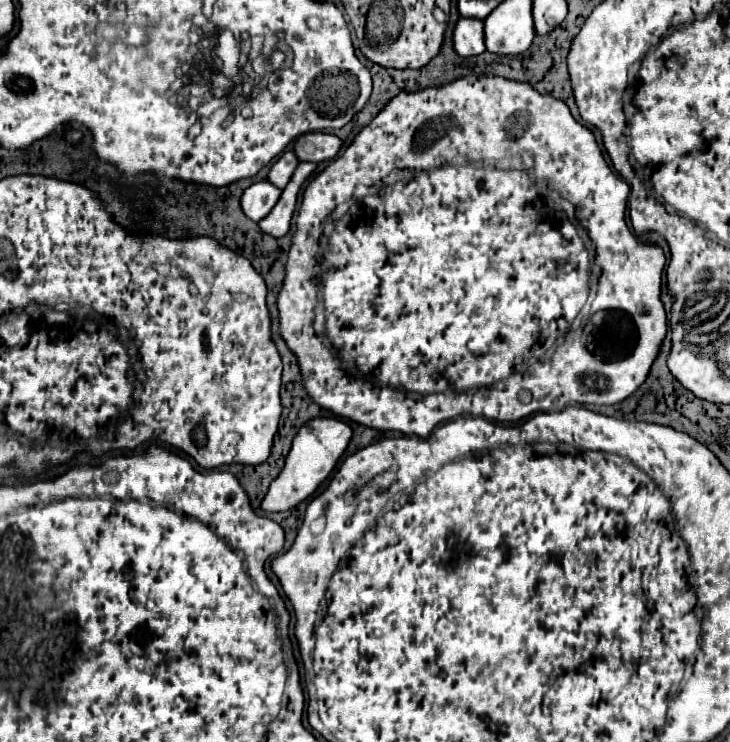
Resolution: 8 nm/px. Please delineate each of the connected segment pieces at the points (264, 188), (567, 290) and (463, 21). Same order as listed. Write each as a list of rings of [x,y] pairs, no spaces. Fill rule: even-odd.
[[[262,180],[244,190],[240,204],[242,204],[244,214],[250,220],[258,222],[272,210],[272,206],[276,204],[278,198],[280,198],[280,190],[276,186],[272,186],[268,180]]]
[[[484,74],[484,76],[464,76],[464,78],[456,78],[456,80],[452,80],[452,82],[448,82],[448,84],[442,84],[442,86],[434,86],[434,88],[424,88],[424,90],[416,90],[416,92],[400,92],[400,94],[398,94],[398,96],[394,96],[394,98],[392,98],[392,100],[390,100],[390,102],[388,102],[388,104],[386,104],[386,106],[384,106],[384,108],[382,108],[382,110],[380,110],[380,112],[378,112],[378,114],[376,114],[376,118],[374,118],[374,120],[372,120],[372,122],[370,122],[370,124],[368,124],[368,126],[364,126],[364,128],[362,128],[362,130],[360,130],[360,132],[358,132],[358,134],[356,134],[356,138],[354,138],[354,142],[352,142],[352,144],[350,144],[350,146],[348,146],[348,148],[346,148],[346,150],[344,150],[344,154],[342,154],[342,156],[336,156],[336,158],[334,158],[334,160],[332,160],[332,162],[330,162],[330,164],[328,164],[328,166],[326,166],[326,168],[324,168],[324,170],[322,170],[322,172],[320,172],[320,174],[318,174],[318,176],[316,176],[316,178],[314,178],[314,180],[312,180],[312,182],[310,182],[310,184],[308,184],[308,186],[306,186],[306,190],[304,190],[304,196],[302,196],[302,206],[300,206],[300,208],[299,208],[299,210],[298,210],[298,215],[297,215],[297,219],[296,219],[296,234],[294,234],[294,240],[292,240],[292,243],[291,243],[291,246],[290,246],[290,249],[289,249],[289,252],[288,252],[288,258],[287,258],[287,262],[286,262],[286,265],[285,265],[285,273],[286,273],[286,275],[285,275],[285,278],[284,278],[284,286],[282,286],[282,290],[280,290],[280,294],[278,294],[278,310],[280,310],[280,336],[282,336],[282,340],[284,340],[284,342],[286,342],[286,346],[288,346],[288,348],[290,348],[290,350],[292,350],[292,352],[294,352],[294,356],[296,356],[296,360],[298,360],[298,366],[300,366],[300,372],[302,372],[302,382],[304,382],[304,390],[306,390],[306,392],[308,392],[308,396],[310,396],[310,398],[312,398],[312,402],[314,402],[314,404],[318,404],[318,406],[320,406],[320,408],[326,408],[326,410],[330,410],[330,412],[332,412],[332,414],[336,414],[336,416],[340,416],[340,418],[344,418],[344,420],[352,420],[352,422],[358,422],[358,424],[362,424],[362,426],[368,426],[368,428],[374,428],[374,430],[380,430],[380,432],[386,432],[386,430],[396,430],[396,432],[402,432],[402,434],[414,434],[414,436],[420,436],[420,438],[426,438],[426,436],[428,436],[428,434],[430,434],[430,432],[432,432],[432,428],[422,428],[422,416],[428,416],[428,414],[426,414],[426,408],[428,408],[428,402],[430,402],[430,394],[446,394],[446,392],[454,392],[454,398],[456,398],[456,402],[448,402],[448,406],[442,406],[442,408],[444,408],[444,410],[442,410],[442,416],[444,416],[444,418],[454,418],[454,416],[460,416],[460,414],[466,414],[466,412],[468,412],[468,410],[466,410],[466,408],[468,408],[468,400],[470,400],[470,414],[474,414],[474,416],[484,416],[484,418],[488,418],[488,420],[494,420],[494,422],[518,422],[518,420],[522,420],[522,418],[526,418],[526,416],[530,416],[530,414],[532,414],[532,412],[556,412],[556,410],[560,410],[560,408],[564,408],[564,406],[571,406],[571,405],[596,405],[596,406],[608,406],[608,405],[613,405],[613,404],[618,404],[618,402],[622,402],[622,400],[626,400],[626,398],[628,398],[628,396],[632,396],[632,394],[634,394],[634,392],[636,392],[636,390],[638,390],[638,388],[640,388],[640,386],[642,386],[642,384],[644,384],[644,382],[646,382],[646,376],[648,376],[648,372],[650,372],[650,368],[652,368],[652,364],[654,364],[654,360],[656,360],[656,356],[658,356],[658,352],[660,352],[660,346],[662,346],[662,342],[664,342],[664,338],[666,338],[666,310],[664,310],[664,304],[662,304],[662,300],[660,300],[660,286],[662,286],[662,268],[664,268],[664,262],[666,262],[666,258],[664,258],[664,252],[662,252],[662,248],[660,248],[660,246],[656,246],[656,244],[652,244],[652,242],[648,242],[648,240],[642,240],[642,238],[640,238],[640,236],[636,236],[636,234],[634,234],[634,232],[630,232],[630,228],[628,228],[628,226],[626,226],[626,218],[624,218],[624,212],[626,212],[626,200],[628,200],[628,194],[630,194],[630,186],[628,186],[628,184],[626,184],[626,182],[624,182],[624,180],[622,180],[622,178],[618,178],[618,176],[616,176],[616,174],[614,174],[614,172],[612,172],[612,170],[610,170],[610,168],[608,168],[608,164],[606,164],[606,160],[604,160],[604,156],[602,156],[602,150],[600,150],[600,148],[598,148],[598,144],[596,144],[596,138],[594,138],[594,134],[592,134],[592,132],[590,132],[590,130],[588,130],[588,128],[586,128],[586,126],[582,126],[582,124],[578,124],[578,122],[576,122],[576,120],[574,120],[574,118],[572,118],[572,114],[570,114],[570,108],[568,108],[568,106],[566,106],[566,104],[564,104],[564,100],[560,100],[560,98],[546,98],[546,96],[544,96],[544,94],[540,94],[540,92],[538,92],[538,90],[534,90],[534,86],[532,86],[532,84],[528,84],[528,82],[516,82],[516,80],[510,80],[510,78],[502,78],[502,76],[488,76],[488,74]],[[394,168],[410,168],[410,170],[412,170],[412,176],[408,176],[408,178],[402,178],[402,180],[398,180],[398,182],[394,182],[394,184],[392,184],[392,186],[382,186],[382,188],[386,188],[386,190],[390,190],[390,192],[378,192],[378,194],[376,194],[376,200],[378,200],[378,204],[376,204],[376,212],[372,212],[372,216],[370,216],[370,220],[368,220],[368,222],[350,222],[350,220],[344,220],[344,218],[338,218],[338,220],[332,220],[332,226],[334,226],[334,230],[332,230],[332,232],[330,232],[330,234],[328,234],[328,240],[326,240],[326,246],[324,246],[324,252],[321,252],[321,251],[320,251],[320,236],[322,236],[322,232],[324,232],[324,222],[326,222],[326,220],[330,220],[330,212],[332,212],[332,208],[334,208],[334,206],[336,206],[336,204],[340,204],[340,202],[346,202],[346,200],[348,200],[348,198],[350,198],[350,194],[352,194],[352,192],[354,192],[354,188],[356,188],[356,184],[366,184],[366,186],[376,186],[376,184],[380,184],[380,182],[382,182],[382,180],[384,180],[384,178],[386,178],[386,176],[388,176],[388,174],[390,174],[390,172],[392,172],[392,170],[394,170]],[[538,176],[541,176],[541,177],[540,177],[540,178],[542,178],[542,182],[545,182],[545,183],[546,183],[546,184],[547,184],[547,185],[548,185],[548,186],[550,186],[550,188],[552,188],[552,190],[556,190],[556,192],[558,192],[558,194],[560,194],[560,196],[562,196],[562,198],[566,198],[566,200],[570,200],[570,202],[572,202],[572,204],[574,204],[574,206],[576,206],[576,218],[578,218],[578,220],[580,220],[580,226],[582,226],[582,228],[586,228],[586,230],[588,230],[588,234],[590,234],[590,238],[592,238],[592,240],[594,240],[594,242],[596,242],[596,248],[598,248],[598,252],[596,252],[596,258],[592,258],[592,254],[590,254],[590,250],[588,250],[588,246],[586,246],[586,242],[584,242],[584,240],[582,240],[582,238],[580,238],[580,234],[578,234],[578,226],[576,226],[576,224],[574,224],[574,222],[572,222],[572,220],[570,220],[570,218],[568,218],[568,216],[566,216],[566,214],[564,214],[564,212],[562,212],[562,208],[560,208],[560,206],[558,206],[558,204],[556,204],[556,202],[554,202],[554,200],[552,200],[552,198],[550,198],[550,196],[548,196],[548,194],[550,194],[550,188],[548,188],[548,186],[546,186],[546,184],[544,184],[544,186],[540,186],[540,184],[538,184],[538,182],[536,182],[536,180],[534,180],[534,179],[535,179],[535,178],[537,178],[537,177],[538,177]],[[594,262],[596,262],[596,264],[600,264],[600,266],[602,266],[602,274],[600,274],[600,278],[598,278],[598,292],[596,292],[596,300],[600,300],[600,302],[598,302],[598,304],[602,304],[602,308],[590,308],[590,320],[588,320],[588,326],[586,326],[586,328],[584,328],[584,334],[582,334],[582,336],[581,336],[581,330],[577,330],[577,331],[574,331],[574,332],[572,332],[572,334],[570,334],[570,335],[569,335],[569,336],[568,336],[568,332],[570,332],[570,326],[572,326],[572,322],[574,322],[574,318],[576,318],[576,316],[578,316],[578,312],[580,312],[580,310],[582,310],[582,306],[584,306],[584,304],[586,304],[586,300],[588,300],[588,294],[590,294],[590,282],[592,282],[592,280],[590,280],[590,274],[592,274],[592,264],[594,264]],[[321,289],[322,289],[322,298],[324,298],[324,312],[326,312],[326,332],[324,332],[324,336],[326,336],[326,340],[328,340],[328,342],[330,342],[330,344],[328,344],[328,343],[327,343],[327,341],[326,341],[326,340],[325,340],[325,337],[324,337],[324,336],[323,336],[323,335],[321,335],[321,334],[317,334],[317,333],[316,333],[316,332],[314,332],[314,328],[312,328],[312,320],[314,320],[314,306],[316,306],[316,304],[317,304],[317,303],[318,303],[318,293],[319,293],[319,299],[320,299],[320,296],[321,296]],[[548,348],[554,348],[554,354],[551,354],[551,357],[550,357],[550,359],[546,359],[546,360],[545,360],[545,363],[536,363],[536,362],[542,362],[542,358],[544,358],[544,354],[546,354],[546,350],[548,350]],[[332,354],[334,354],[334,356],[336,356],[336,358],[338,358],[338,360],[340,360],[340,362],[338,362],[338,364],[336,364],[336,362],[334,362],[334,356],[332,356]],[[346,364],[348,364],[348,366],[350,366],[350,368],[354,368],[354,372],[358,372],[358,374],[360,374],[360,378],[356,378],[356,380],[354,380],[354,376],[352,376],[352,372],[350,372],[350,370],[348,370],[348,368],[346,368]],[[520,390],[530,390],[530,392],[532,392],[532,402],[528,402],[528,404],[524,404],[524,402],[520,402],[520,400],[518,400],[518,392],[520,392]]]
[[[460,18],[454,26],[454,50],[460,56],[476,56],[486,50],[484,24],[476,18]]]

